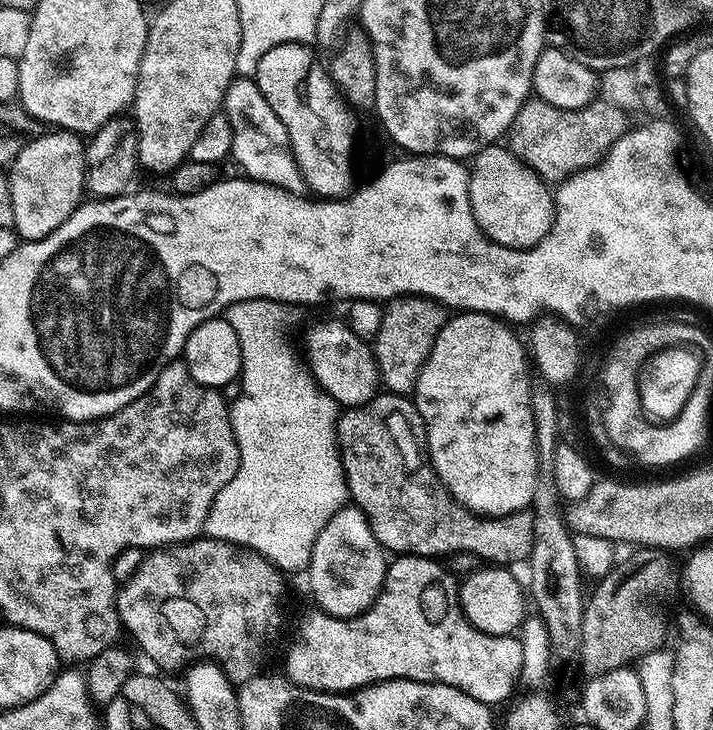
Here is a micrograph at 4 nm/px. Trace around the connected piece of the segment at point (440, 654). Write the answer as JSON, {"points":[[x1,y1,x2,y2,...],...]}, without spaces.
{"points":[[397,555,387,565,380,596,360,616,344,619,321,610,313,611,301,618,300,633,289,646,282,669,297,688,347,694,360,688,360,682,372,685,384,680,417,680,454,686,478,702,497,706,503,700,511,701,516,683,521,683,522,642,515,635,491,636,475,628,460,608,457,577,439,559]]}

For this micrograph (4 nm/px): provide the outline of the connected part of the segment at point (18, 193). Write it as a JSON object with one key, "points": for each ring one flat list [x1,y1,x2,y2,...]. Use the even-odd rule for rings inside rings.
{"points":[[48,130,36,140,31,140,12,161,7,177,14,206,13,229,21,241,46,238,54,230,58,230,58,226,62,226,62,222,66,222,70,214,74,214,76,208,81,207,80,199,85,199,86,196,84,187,85,147,85,141,75,132]]}

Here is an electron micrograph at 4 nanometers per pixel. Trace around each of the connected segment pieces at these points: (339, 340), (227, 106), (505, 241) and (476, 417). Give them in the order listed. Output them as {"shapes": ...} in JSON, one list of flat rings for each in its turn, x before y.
{"shapes":[[[343,319,320,320,310,325,304,336,302,356,308,371,320,383,321,390,330,393,337,405,364,404,377,395,381,387,380,371,369,341,358,338]],[[237,78,226,90,223,111,234,126,234,146,231,159,241,168,243,175,250,180,261,180,275,188,303,196,309,191,308,183,300,173,298,162,292,153,292,147,286,134,286,126,282,126,282,118,270,110,270,102,262,94,255,79]],[[499,143,484,148,477,156,471,157,468,174,468,197,470,210,474,210,474,218,478,226,494,242,507,248,532,248,546,234,550,234,550,226,556,217,556,201,554,192,544,179,529,164,520,161,520,157,512,153,511,147,500,148]],[[460,312,453,316,456,316,453,320,452,317,445,319,442,330,422,366,422,374,418,378,414,393,416,408,422,414,428,435,428,459,432,461,433,470,438,474,440,481,447,486,448,492,471,512,477,512,479,516,505,516,511,512,523,512,531,505,534,498,534,482,538,474,534,414,531,412,531,390,534,376,530,371,529,349,526,347,525,341,523,344,511,332,513,329,498,316,487,316,484,312]]]}

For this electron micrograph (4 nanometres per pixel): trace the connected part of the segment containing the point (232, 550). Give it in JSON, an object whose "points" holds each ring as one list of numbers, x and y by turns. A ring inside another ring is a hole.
{"points":[[197,538,187,542,176,542,171,546,161,546,149,551,143,557,141,564,135,568,131,577,119,585,116,593,116,609,120,615,120,622,125,633,128,632,140,643,140,648,157,664,160,668,180,668,183,669,193,658,215,657,222,665,224,673,228,679,237,685,246,683,250,678,254,678,261,671,260,663,264,660,264,655,268,652,268,643,272,640,272,635,276,632,276,627,280,624,280,599,284,596,284,580,279,568,271,564,266,557,258,555,256,552,249,552,247,548,238,548,234,544,227,544,224,540,210,540,207,538]]}

